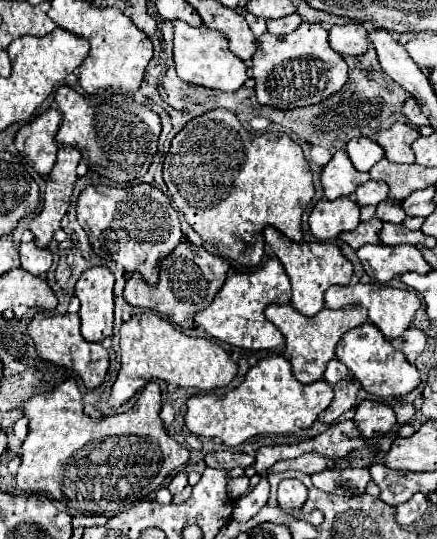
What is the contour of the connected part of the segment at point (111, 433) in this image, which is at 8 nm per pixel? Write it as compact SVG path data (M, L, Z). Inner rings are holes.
M75 378L65 380L53 392L35 394L25 402L25 416L29 418L29 436L21 446L23 462L17 472L21 474L19 488L49 492L55 500L63 502L65 506L69 504L73 512L79 510L85 514L117 514L121 510L127 510L129 506L157 490L175 468L183 466L189 460L189 450L167 434L159 412L161 388L157 382L145 384L135 408L103 418L93 418L83 412L83 398Z

